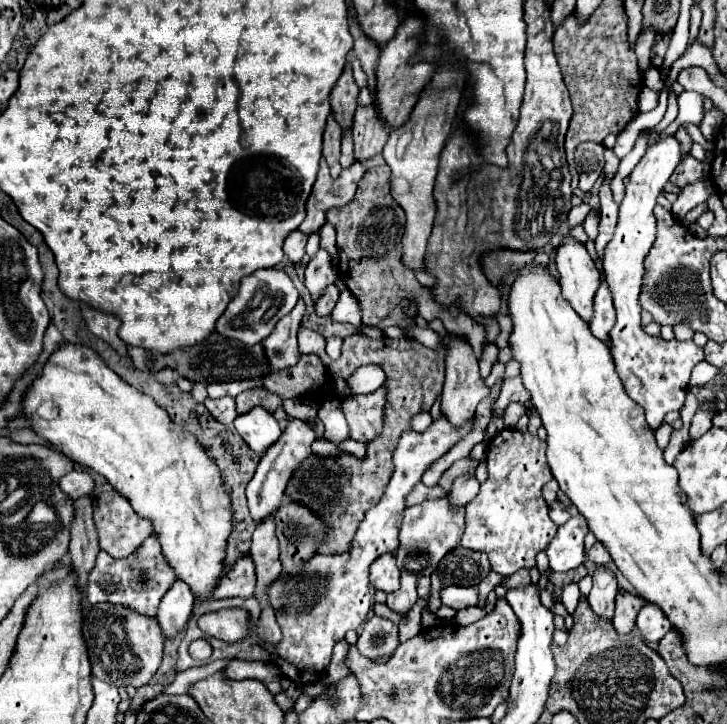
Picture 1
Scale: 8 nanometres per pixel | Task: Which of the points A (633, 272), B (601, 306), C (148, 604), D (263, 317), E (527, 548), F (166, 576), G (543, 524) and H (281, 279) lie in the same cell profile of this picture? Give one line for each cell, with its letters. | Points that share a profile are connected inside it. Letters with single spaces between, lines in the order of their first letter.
A
B
C F
D H
E G

